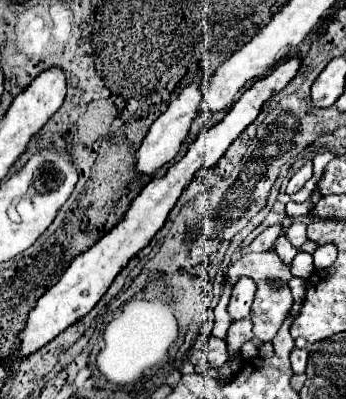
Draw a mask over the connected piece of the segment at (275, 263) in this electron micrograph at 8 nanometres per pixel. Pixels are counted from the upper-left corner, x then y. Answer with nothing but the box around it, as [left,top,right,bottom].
[227,251,293,343]

